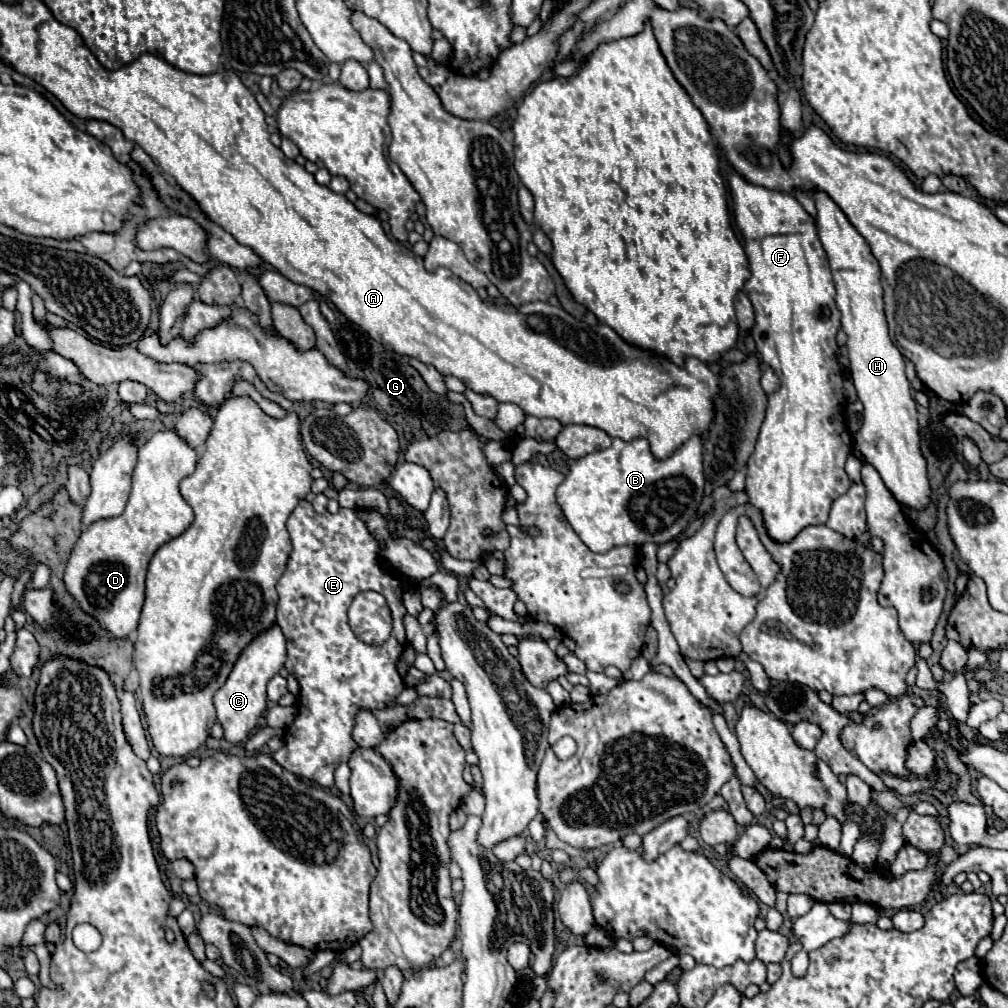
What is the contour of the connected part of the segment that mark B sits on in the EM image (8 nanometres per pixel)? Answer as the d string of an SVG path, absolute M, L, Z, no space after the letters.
M692 436L682 444L670 458L656 460L650 452L646 440L638 438L624 442L620 438L612 440L610 448L596 450L578 458L564 476L564 482L556 490L556 500L578 538L596 554L604 554L616 546L642 546L646 542L664 544L678 538L684 528L696 518L696 510L702 502L704 472L702 472L702 440Z

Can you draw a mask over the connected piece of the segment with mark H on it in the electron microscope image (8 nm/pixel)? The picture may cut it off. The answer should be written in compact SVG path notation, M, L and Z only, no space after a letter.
M822 192L814 194L818 210L818 236L828 254L836 286L836 304L842 314L842 330L848 334L848 358L858 400L864 406L862 428L854 436L854 446L872 464L892 496L906 508L926 510L930 504L930 482L926 460L920 452L918 412L904 374L904 356L892 344L884 318L880 266L866 240L848 222L844 212Z

